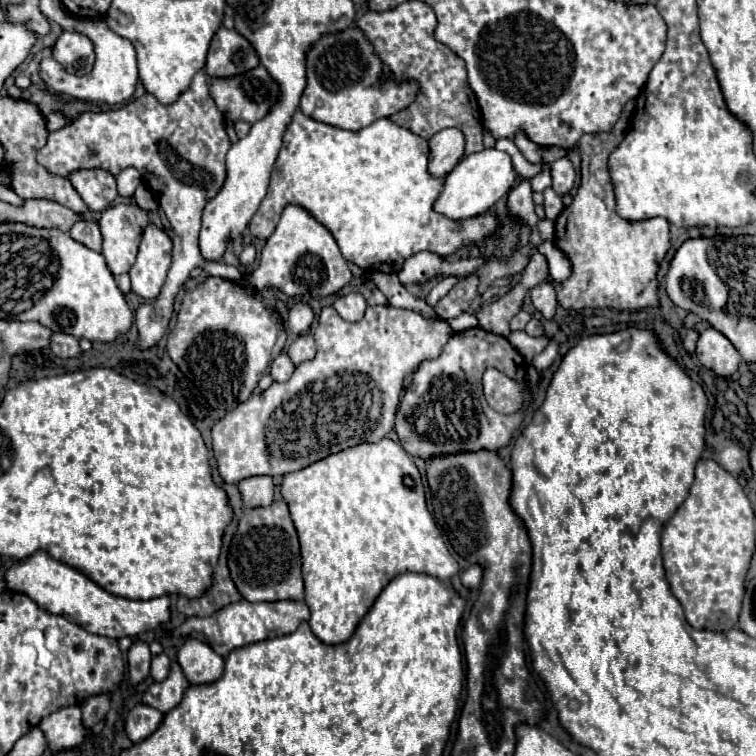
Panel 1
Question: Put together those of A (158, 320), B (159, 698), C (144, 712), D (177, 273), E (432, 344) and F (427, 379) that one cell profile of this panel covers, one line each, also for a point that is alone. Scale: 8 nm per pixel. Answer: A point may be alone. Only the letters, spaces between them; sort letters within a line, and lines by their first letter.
A D
B
C
E
F

